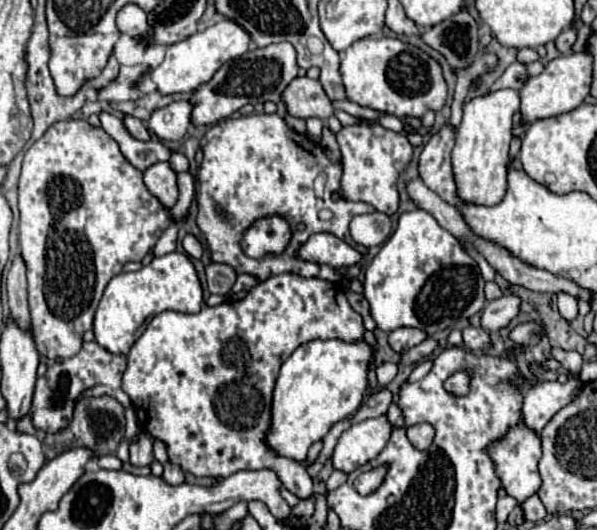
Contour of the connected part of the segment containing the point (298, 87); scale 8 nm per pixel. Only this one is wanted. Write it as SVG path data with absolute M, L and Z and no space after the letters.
M296 77L284 91L284 101L292 117L308 119L318 117L326 121L332 113L332 101L328 99L322 83L310 77Z

